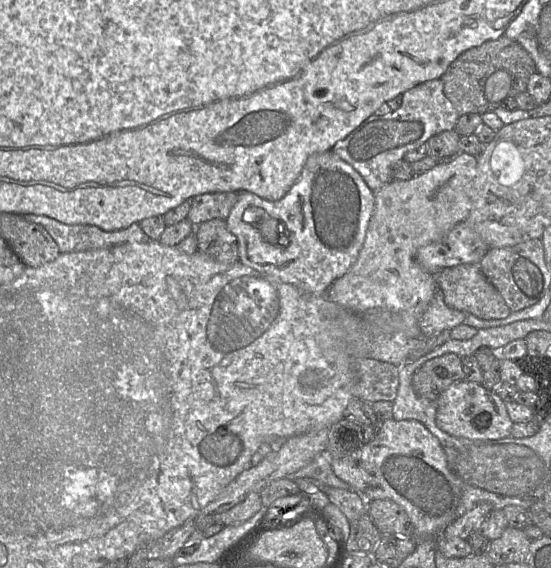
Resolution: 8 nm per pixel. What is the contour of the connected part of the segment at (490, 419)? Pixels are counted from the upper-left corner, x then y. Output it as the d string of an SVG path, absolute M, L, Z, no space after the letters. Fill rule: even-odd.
M461 380L454 382L440 393L436 402L436 425L449 435L470 440L497 440L511 436L513 422L505 402L495 391L487 390L482 384Z

